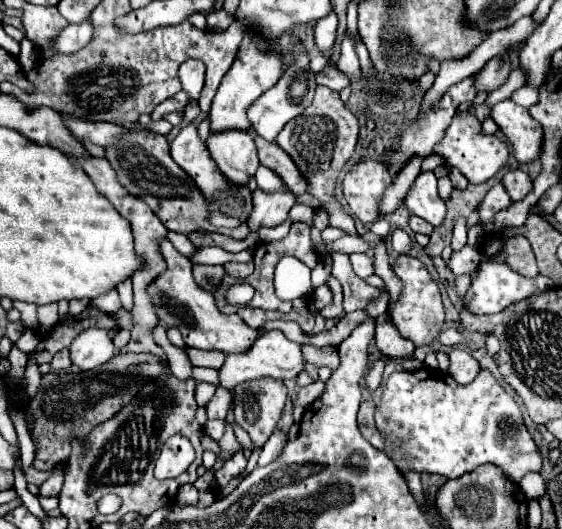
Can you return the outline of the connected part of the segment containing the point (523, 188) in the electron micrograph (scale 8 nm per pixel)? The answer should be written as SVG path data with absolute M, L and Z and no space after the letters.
M511 170L511 172L507 172L503 176L503 184L505 184L511 200L523 200L531 192L531 188L533 188L531 178L523 170Z

